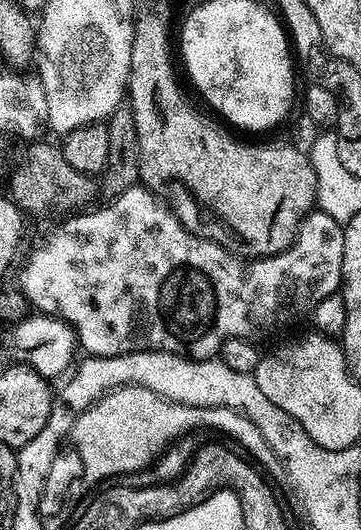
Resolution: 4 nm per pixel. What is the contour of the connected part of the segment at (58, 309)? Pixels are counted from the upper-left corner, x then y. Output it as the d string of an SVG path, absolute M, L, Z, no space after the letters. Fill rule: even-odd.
M140 183L129 184L127 189L121 189L119 195L117 197L111 198L111 200L109 200L107 203L109 205L106 206L105 209L93 208L91 211L81 211L75 215L69 216L67 219L61 220L64 222L62 222L61 225L58 226L57 229L54 230L53 233L50 234L49 237L46 238L45 241L42 242L41 245L38 246L37 249L34 250L32 254L29 255L28 262L26 262L25 265L22 266L20 269L20 281L18 281L18 288L21 292L24 293L24 297L28 301L29 306L31 306L33 310L39 311L41 313L47 313L49 317L61 317L63 321L67 321L68 324L71 325L72 328L76 330L76 339L79 348L83 350L85 354L91 355L93 357L109 357L110 355L122 355L123 353L137 353L138 351L146 351L147 349L161 349L163 353L177 353L179 357L190 357L192 358L193 361L206 361L215 358L217 354L219 354L220 348L224 343L224 321L220 321L220 317L212 317L212 313L214 313L214 311L218 311L218 309L222 309L222 307L224 307L224 309L226 309L226 307L234 309L234 305L236 305L236 309L246 309L246 315L248 315L248 323L250 323L250 325L248 325L250 329L246 331L246 338L256 339L261 332L272 333L275 331L275 329L280 329L284 325L284 309L282 306L280 306L280 293L278 290L276 290L276 285L272 281L304 281L304 309L308 315L312 315L313 313L316 312L317 308L323 306L325 302L329 300L327 299L327 297L330 296L331 293L335 291L335 289L337 292L337 290L341 288L342 278L340 272L342 271L342 259L344 257L338 257L338 263L330 263L330 261L326 263L324 259L326 259L326 257L330 257L332 253L316 253L316 251L314 251L314 245L306 245L306 237L304 237L304 239L302 239L302 237L296 237L294 240L292 240L292 246L290 246L289 249L283 249L282 252L275 253L272 257L257 257L255 259L245 259L239 255L233 255L229 253L227 249L224 249L222 251L222 255L226 255L226 259L224 259L224 261L212 261L212 259L206 259L206 261L204 261L204 257L206 257L206 251L204 251L204 249L202 249L200 245L196 245L196 234L187 232L184 228L184 224L182 224L182 222L176 218L175 212L173 212L173 210L169 208L169 206L165 204L165 202L161 200L161 198L157 196L157 194L153 193L151 189L145 189L143 184ZM182 263L188 263L188 281L192 281L192 285L196 285L196 281L200 281L200 285L196 285L196 287L192 289L192 297L190 297L190 287L184 287L184 289L182 289L182 285L176 285L176 289L172 289L172 279L170 279L170 281L164 281L164 279L166 279L166 275L170 273L170 269L174 269L176 265L182 265ZM204 285L212 285L212 297L216 297L216 301L212 301L212 313L210 313L210 311L206 311L206 305L204 305L204 303L206 303L206 301L204 301L206 297L204 297L204 295L200 295L200 293L208 293L208 289L204 289Z

